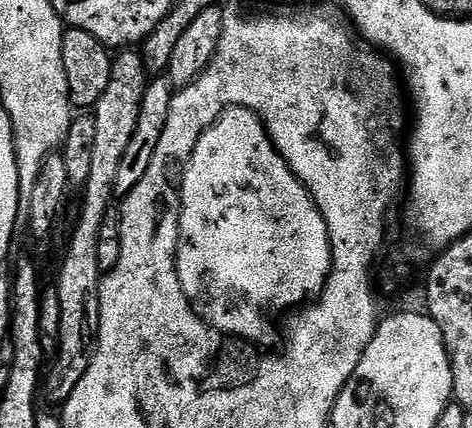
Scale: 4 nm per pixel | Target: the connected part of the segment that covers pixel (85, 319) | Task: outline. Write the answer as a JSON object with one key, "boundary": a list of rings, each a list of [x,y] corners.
{"boundary":[[[118,50],[113,55],[111,81],[107,81],[103,97],[99,97],[97,106],[91,111],[95,121],[91,173],[80,192],[81,212],[69,235],[69,244],[65,247],[65,256],[61,259],[61,268],[58,269],[55,280],[59,293],[59,337],[55,340],[57,356],[54,359],[52,356],[39,388],[44,401],[46,399],[49,403],[63,405],[67,402],[75,385],[83,381],[83,373],[87,373],[89,368],[91,352],[97,342],[99,289],[103,278],[99,265],[99,229],[103,229],[103,221],[111,209],[112,203],[109,202],[114,202],[115,176],[123,162],[123,153],[127,153],[127,145],[131,145],[131,137],[135,137],[135,125],[139,125],[143,97],[150,82],[151,75],[145,70],[140,50]]]}

